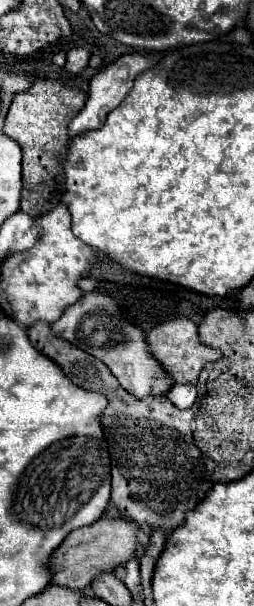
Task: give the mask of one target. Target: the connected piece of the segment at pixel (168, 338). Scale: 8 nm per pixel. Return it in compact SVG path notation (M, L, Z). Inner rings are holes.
M179 317L179 319L153 327L147 333L147 343L149 343L149 351L155 355L155 359L159 363L163 363L163 367L167 367L167 373L171 375L171 379L175 383L193 383L195 385L199 379L199 373L201 373L201 367L209 361L219 361L223 357L219 349L209 347L199 339L197 325L187 317Z

